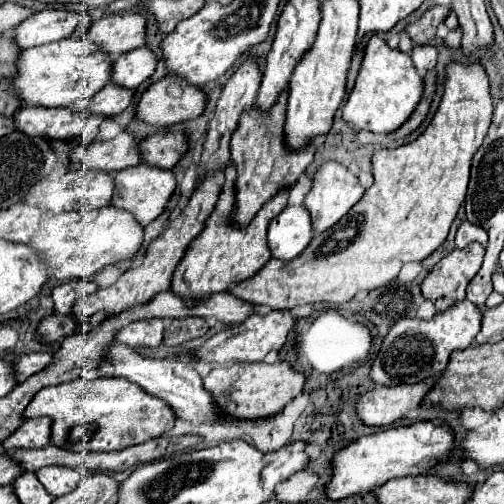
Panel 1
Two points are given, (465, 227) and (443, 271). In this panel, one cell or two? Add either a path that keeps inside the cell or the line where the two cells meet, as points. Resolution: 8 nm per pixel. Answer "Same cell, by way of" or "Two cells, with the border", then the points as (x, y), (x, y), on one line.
Two cells, with the border (456, 248), (464, 249), (465, 247), (467, 247), (467, 245), (472, 244), (472, 242), (479, 242), (482, 245), (482, 248), (485, 249)

